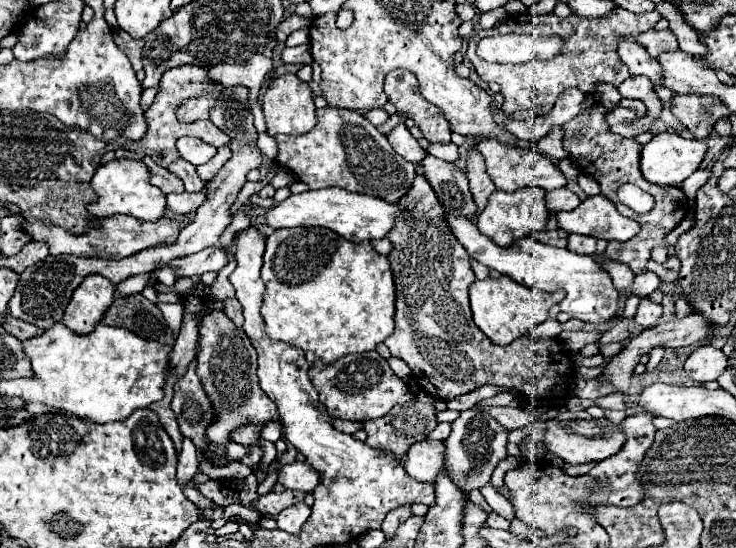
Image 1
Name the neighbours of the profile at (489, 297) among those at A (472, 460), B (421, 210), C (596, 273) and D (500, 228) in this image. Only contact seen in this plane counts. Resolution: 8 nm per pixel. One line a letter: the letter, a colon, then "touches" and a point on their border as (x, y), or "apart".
A: apart
B: touches (481, 330)
C: touches (534, 288)
D: apart

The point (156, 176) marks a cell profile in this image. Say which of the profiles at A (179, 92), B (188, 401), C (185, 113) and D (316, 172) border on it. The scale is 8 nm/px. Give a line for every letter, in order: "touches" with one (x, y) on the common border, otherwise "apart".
A: touches (156, 162)
B: apart
C: apart
D: apart

